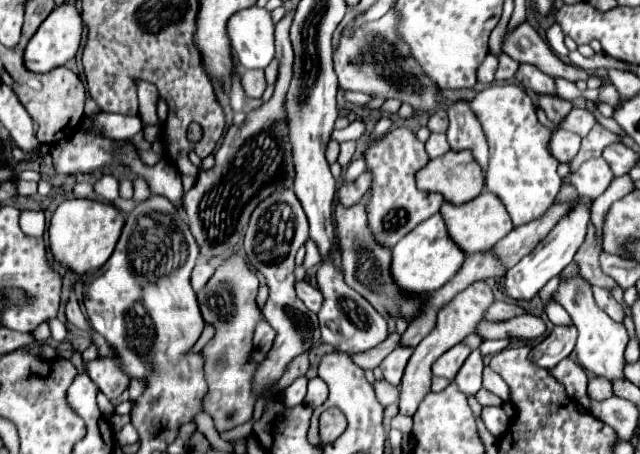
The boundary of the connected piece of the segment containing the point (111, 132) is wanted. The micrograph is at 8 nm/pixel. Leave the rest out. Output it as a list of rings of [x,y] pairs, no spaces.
[[[106,112],[96,118],[96,124],[102,126],[100,132],[104,132],[104,136],[108,138],[134,138],[144,128],[140,116],[122,116]]]

